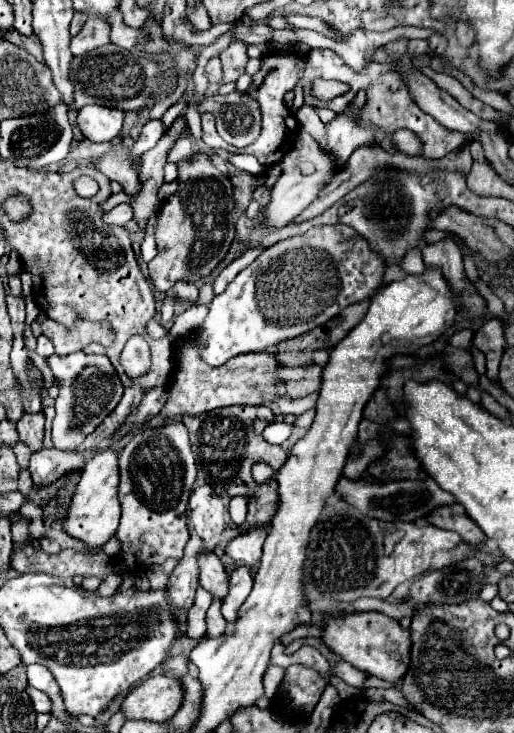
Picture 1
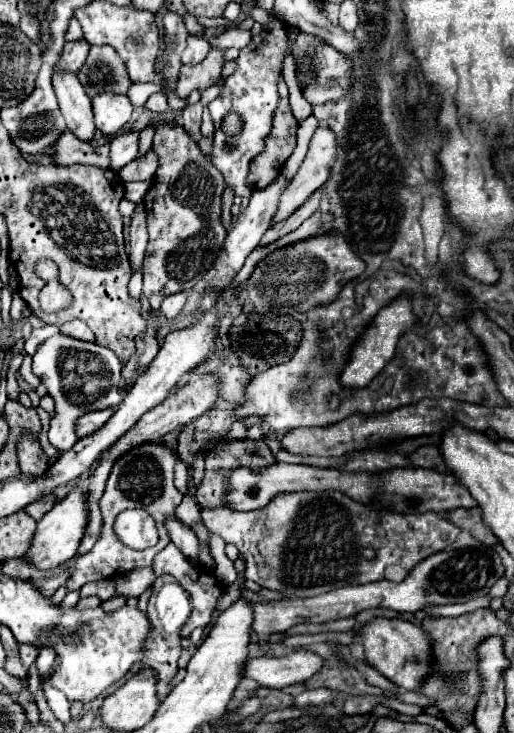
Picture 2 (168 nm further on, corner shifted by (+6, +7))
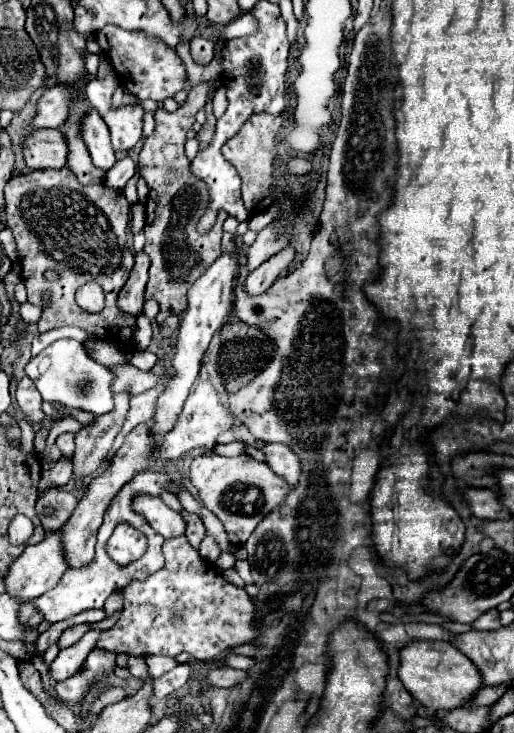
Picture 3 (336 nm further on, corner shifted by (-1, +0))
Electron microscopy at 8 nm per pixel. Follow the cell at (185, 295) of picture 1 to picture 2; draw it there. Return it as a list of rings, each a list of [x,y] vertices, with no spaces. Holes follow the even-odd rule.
[[[181,291],[181,293],[173,293],[173,295],[167,295],[167,297],[163,299],[161,313],[163,313],[167,319],[175,319],[175,317],[181,313],[185,301],[187,301],[187,293],[185,293],[185,291]]]

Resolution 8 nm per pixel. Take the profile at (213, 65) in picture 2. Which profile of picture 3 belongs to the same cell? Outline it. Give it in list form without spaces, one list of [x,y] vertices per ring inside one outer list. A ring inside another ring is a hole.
[[[208,84],[194,86],[182,108],[166,114],[164,108],[156,110],[156,130],[144,140],[138,160],[138,172],[146,180],[150,194],[146,200],[146,244],[144,252],[150,256],[150,280],[146,286],[146,298],[154,298],[160,304],[156,322],[162,324],[172,314],[182,314],[188,306],[188,288],[206,272],[206,268],[222,254],[222,224],[228,218],[226,212],[218,214],[214,228],[208,234],[196,232],[196,222],[208,206],[208,188],[202,180],[190,174],[190,160],[184,154],[187,132],[194,124],[194,116],[204,108],[208,96]]]

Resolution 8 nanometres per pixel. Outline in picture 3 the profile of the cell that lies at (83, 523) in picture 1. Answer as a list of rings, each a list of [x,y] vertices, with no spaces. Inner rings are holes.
[[[52,532],[40,544],[28,546],[18,556],[18,560],[8,568],[8,574],[4,576],[4,586],[6,586],[6,592],[10,596],[14,596],[14,600],[18,600],[18,602],[32,602],[38,596],[42,596],[44,592],[52,590],[66,570],[68,570],[68,566],[66,566],[64,550],[60,546],[60,536],[56,532]]]

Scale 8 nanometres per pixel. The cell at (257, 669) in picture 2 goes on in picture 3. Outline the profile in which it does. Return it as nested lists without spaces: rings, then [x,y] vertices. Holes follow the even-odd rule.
[[[216,668],[216,670],[208,670],[208,674],[204,676],[204,680],[210,684],[210,686],[234,686],[234,684],[240,684],[242,680],[246,680],[248,672],[244,670],[234,670],[234,668]]]

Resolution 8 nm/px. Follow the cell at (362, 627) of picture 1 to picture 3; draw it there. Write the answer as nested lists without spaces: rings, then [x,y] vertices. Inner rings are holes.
[[[414,640],[400,652],[402,664],[398,670],[400,680],[404,682],[406,690],[432,712],[436,710],[456,710],[470,704],[480,688],[484,688],[482,676],[472,660],[464,656],[458,648],[450,642],[436,642],[436,640]]]

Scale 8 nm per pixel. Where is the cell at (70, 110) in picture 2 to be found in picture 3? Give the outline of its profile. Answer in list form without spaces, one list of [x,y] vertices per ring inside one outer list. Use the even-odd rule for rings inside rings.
[[[92,110],[82,120],[82,138],[90,150],[94,166],[100,168],[102,172],[108,172],[108,168],[112,168],[112,164],[116,164],[116,152],[110,144],[108,126],[104,124],[104,120],[100,120],[98,112]]]

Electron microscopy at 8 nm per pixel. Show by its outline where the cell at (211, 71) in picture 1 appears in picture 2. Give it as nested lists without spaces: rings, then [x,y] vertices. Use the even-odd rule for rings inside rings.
[[[191,35],[187,39],[187,49],[181,55],[183,65],[197,65],[197,63],[201,63],[207,57],[209,49],[211,49],[211,45],[203,37],[193,37]]]

